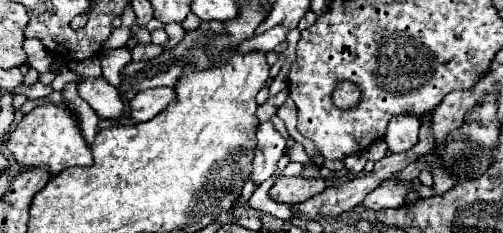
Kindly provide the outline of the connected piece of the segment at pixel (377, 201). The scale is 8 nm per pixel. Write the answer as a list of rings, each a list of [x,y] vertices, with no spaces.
[[[380,185],[378,189],[374,189],[372,193],[366,195],[362,205],[366,209],[374,209],[374,211],[394,209],[394,207],[400,207],[406,203],[406,195],[408,195],[408,189],[402,185]]]

